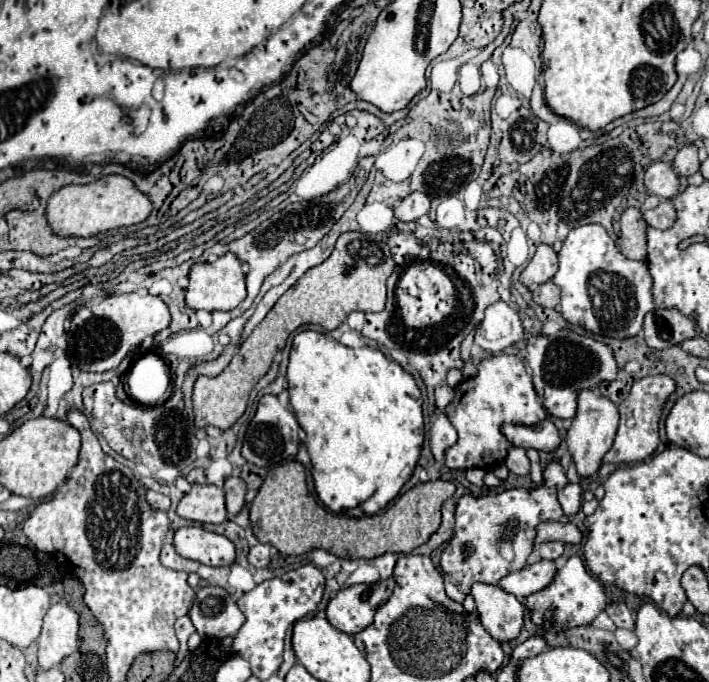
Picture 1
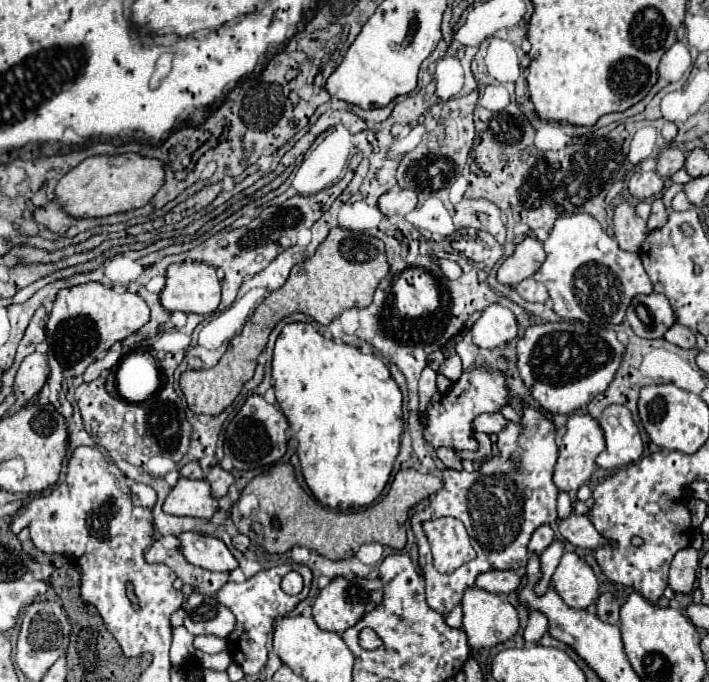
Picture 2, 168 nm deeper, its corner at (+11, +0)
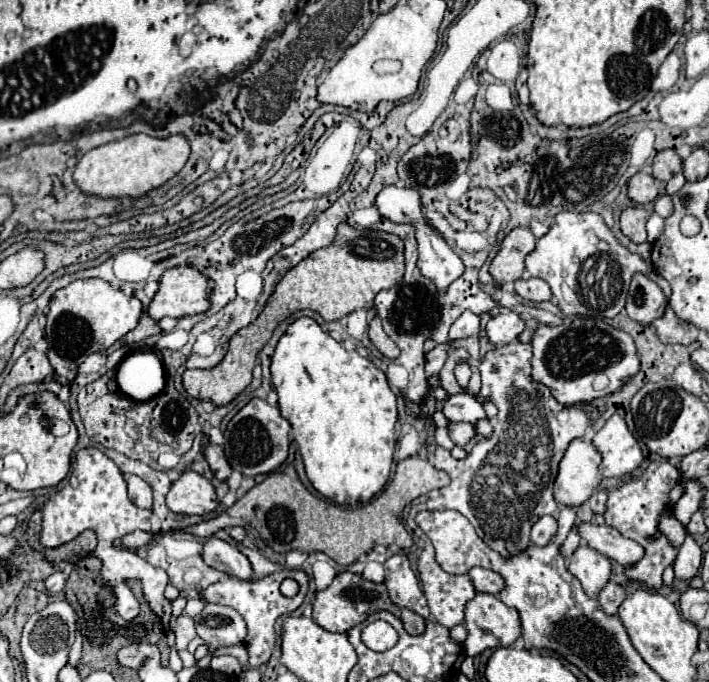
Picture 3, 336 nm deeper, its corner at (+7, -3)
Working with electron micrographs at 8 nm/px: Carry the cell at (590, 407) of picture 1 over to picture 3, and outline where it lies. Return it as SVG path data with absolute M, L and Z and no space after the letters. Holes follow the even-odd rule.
M575 439L569 443L555 479L555 501L565 507L579 507L599 487L601 455L599 451L583 441Z

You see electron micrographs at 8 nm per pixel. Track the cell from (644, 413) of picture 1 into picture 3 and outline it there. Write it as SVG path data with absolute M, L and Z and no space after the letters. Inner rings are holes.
M613 415L593 437L595 449L601 453L601 475L621 477L635 471L643 463L643 453L637 439L625 425L621 415Z

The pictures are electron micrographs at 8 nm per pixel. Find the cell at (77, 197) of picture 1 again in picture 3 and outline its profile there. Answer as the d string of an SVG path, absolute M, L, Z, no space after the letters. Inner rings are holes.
M135 133L121 141L111 141L87 151L75 167L73 179L83 193L99 197L139 197L179 173L189 159L191 147L185 135L169 135L165 139Z

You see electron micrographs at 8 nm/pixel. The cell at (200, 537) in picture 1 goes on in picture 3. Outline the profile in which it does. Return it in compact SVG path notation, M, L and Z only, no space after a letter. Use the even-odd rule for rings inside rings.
M211 537L205 545L203 545L203 561L231 577L237 579L245 579L251 581L253 579L253 569L249 559L231 543Z

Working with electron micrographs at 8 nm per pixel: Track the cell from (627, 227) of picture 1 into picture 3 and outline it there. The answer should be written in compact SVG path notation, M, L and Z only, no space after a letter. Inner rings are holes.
M629 207L621 215L621 231L633 241L633 243L645 243L647 233L645 233L645 223L651 217L651 211L645 207Z

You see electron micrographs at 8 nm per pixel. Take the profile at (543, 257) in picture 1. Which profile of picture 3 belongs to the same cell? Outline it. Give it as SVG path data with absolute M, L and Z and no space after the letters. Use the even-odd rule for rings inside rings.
M527 227L511 229L489 265L489 273L495 279L495 283L511 283L521 279L525 271L523 261L535 249L535 243L537 239Z

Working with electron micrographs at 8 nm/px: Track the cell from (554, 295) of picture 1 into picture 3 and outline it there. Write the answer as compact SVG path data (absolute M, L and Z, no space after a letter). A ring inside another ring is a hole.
M527 277L527 279L517 279L515 281L515 291L527 299L527 301L535 301L535 303L541 303L541 301L549 301L553 297L549 285L543 281L543 279L537 279L537 277Z

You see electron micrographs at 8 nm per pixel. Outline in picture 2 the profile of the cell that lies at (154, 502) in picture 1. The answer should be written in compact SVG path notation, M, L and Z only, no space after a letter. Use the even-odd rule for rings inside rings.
M133 484L131 486L131 500L135 506L145 506L145 508L153 508L157 502L157 494L151 486L145 484Z

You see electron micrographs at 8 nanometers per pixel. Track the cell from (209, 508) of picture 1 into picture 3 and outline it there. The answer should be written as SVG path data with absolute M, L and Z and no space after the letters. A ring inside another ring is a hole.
M183 471L167 493L167 507L181 515L207 515L217 503L213 485L195 471Z

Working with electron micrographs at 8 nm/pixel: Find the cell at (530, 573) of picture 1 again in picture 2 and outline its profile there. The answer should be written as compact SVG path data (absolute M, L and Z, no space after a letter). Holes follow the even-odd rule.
M491 570L485 574L477 576L477 588L493 592L493 594L511 594L521 588L523 578L517 572L501 572L501 570Z

